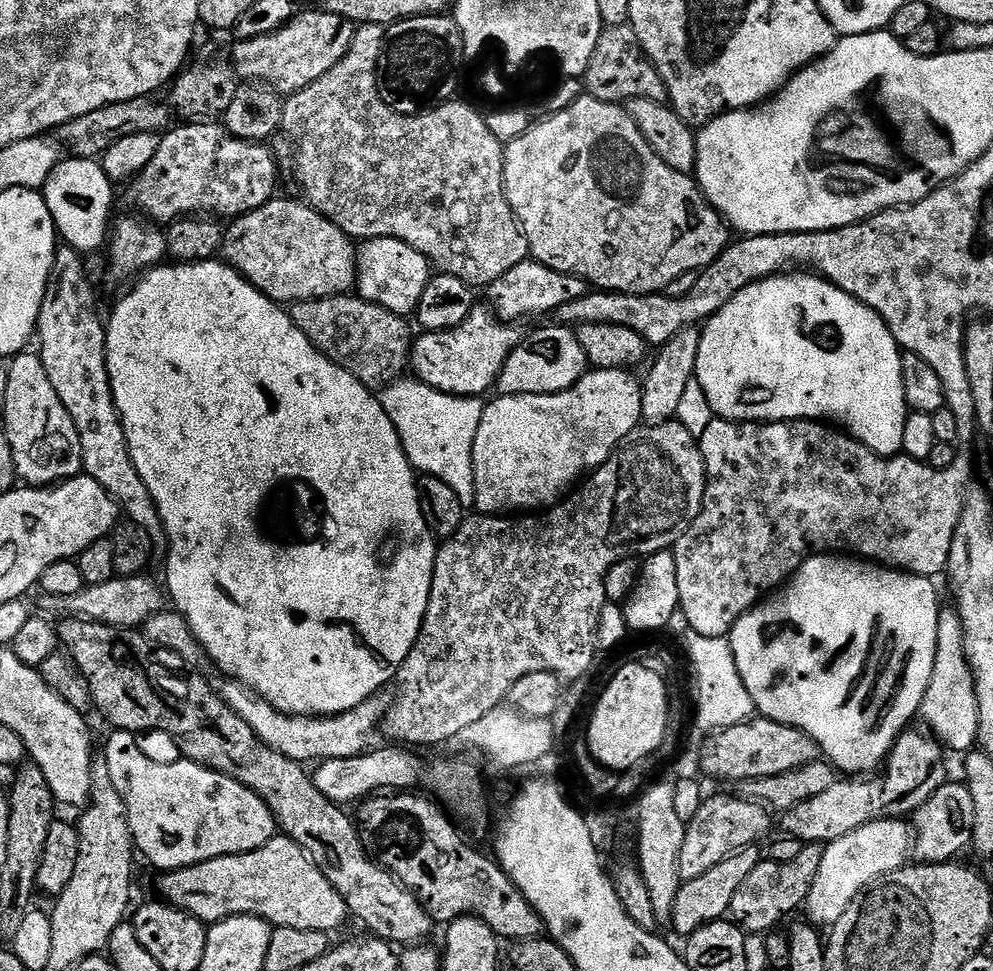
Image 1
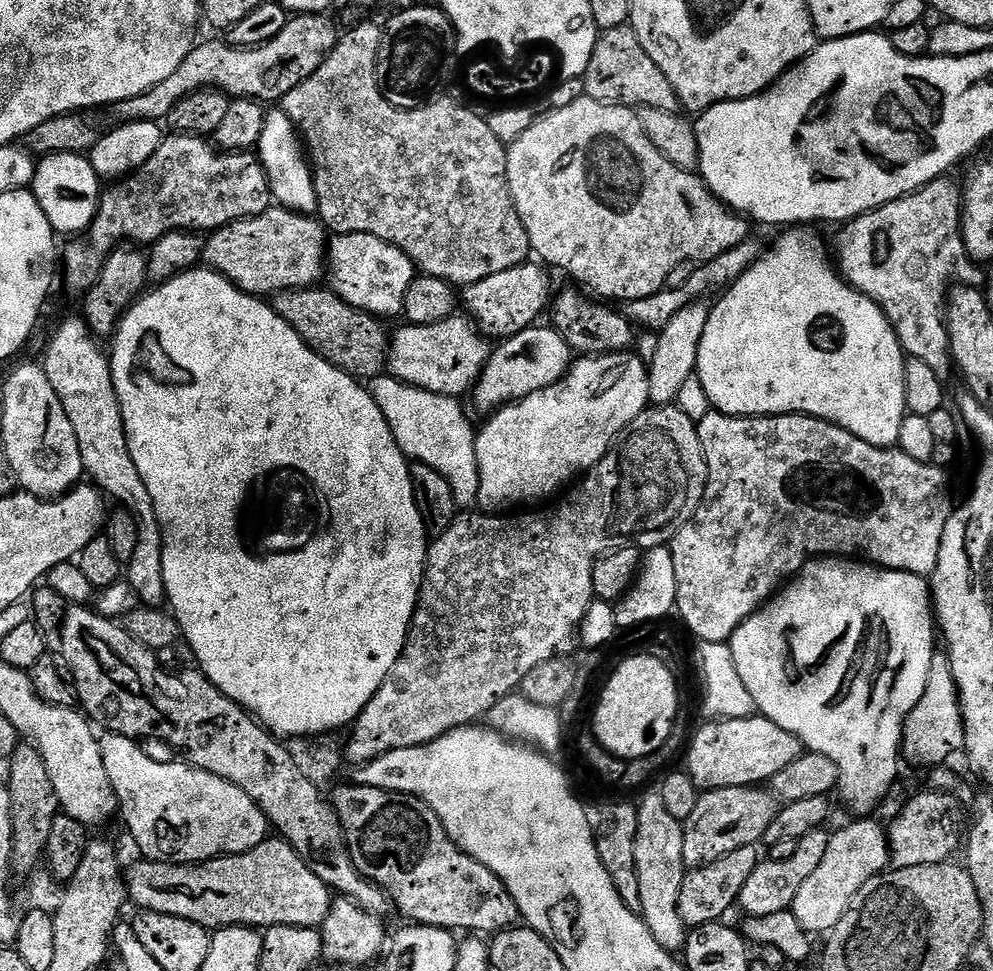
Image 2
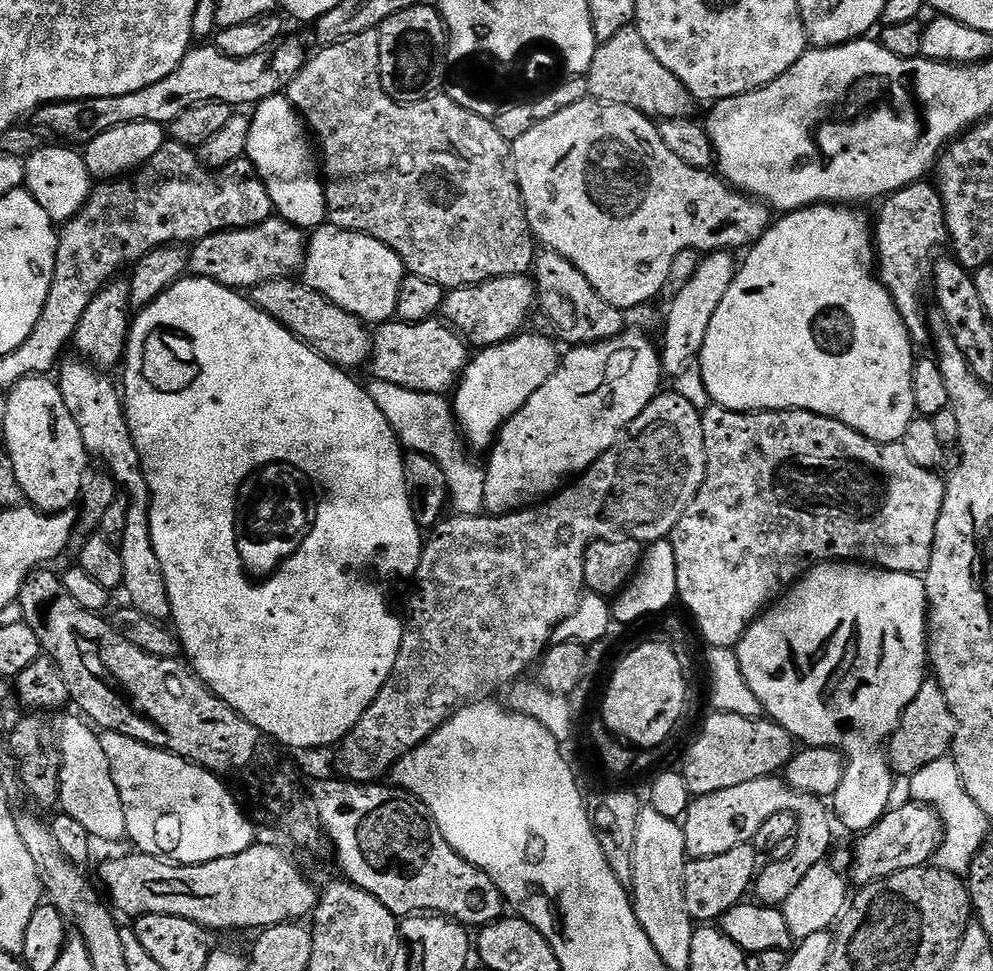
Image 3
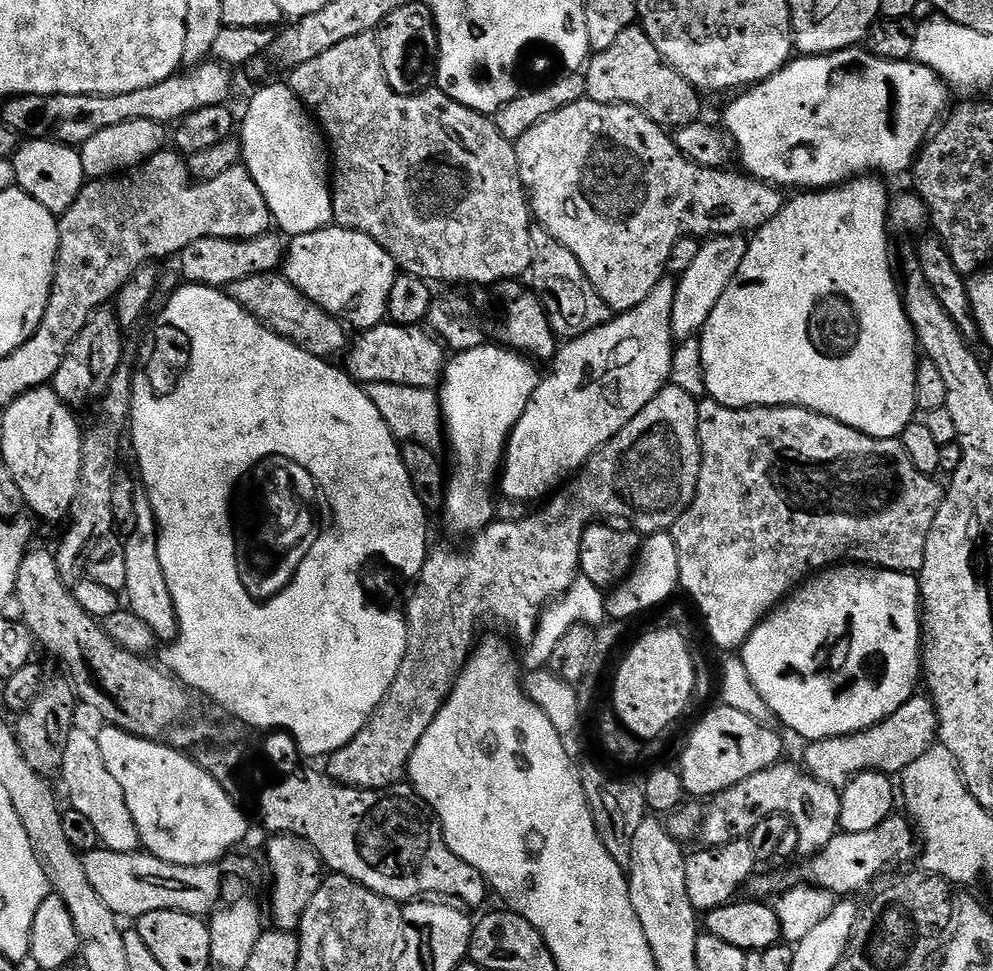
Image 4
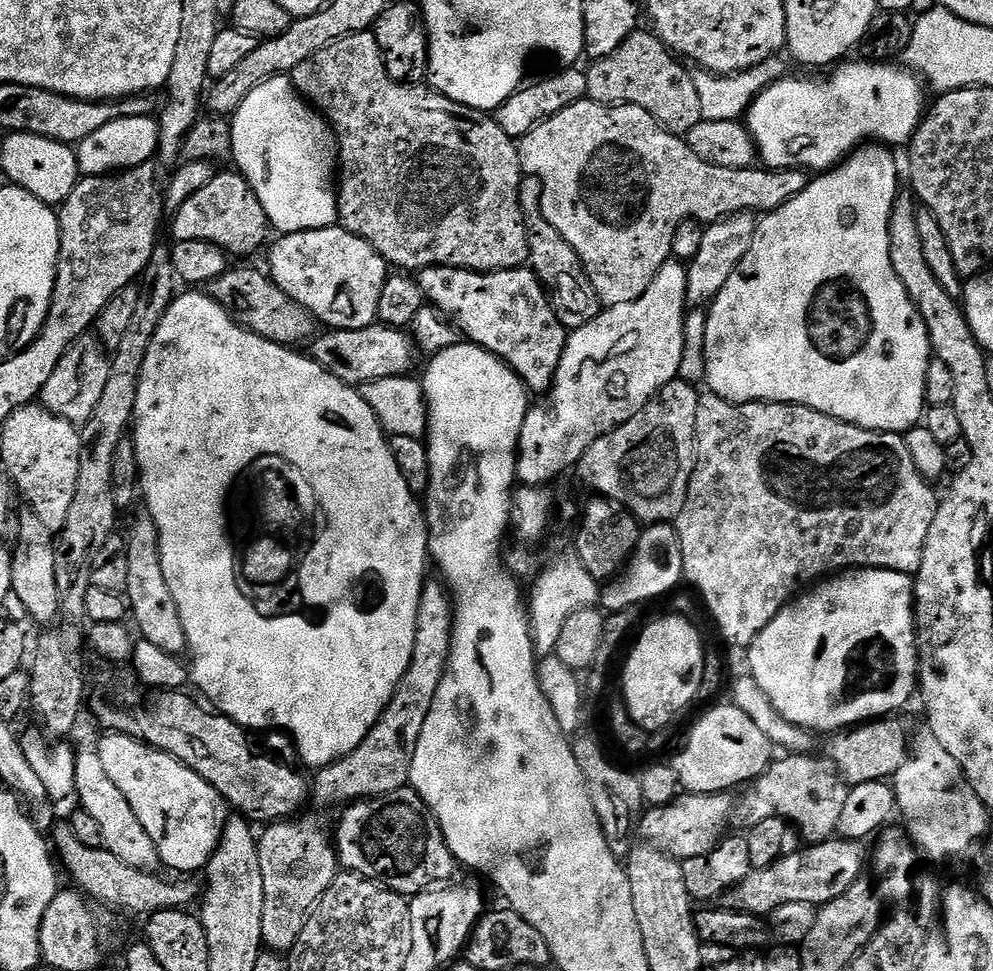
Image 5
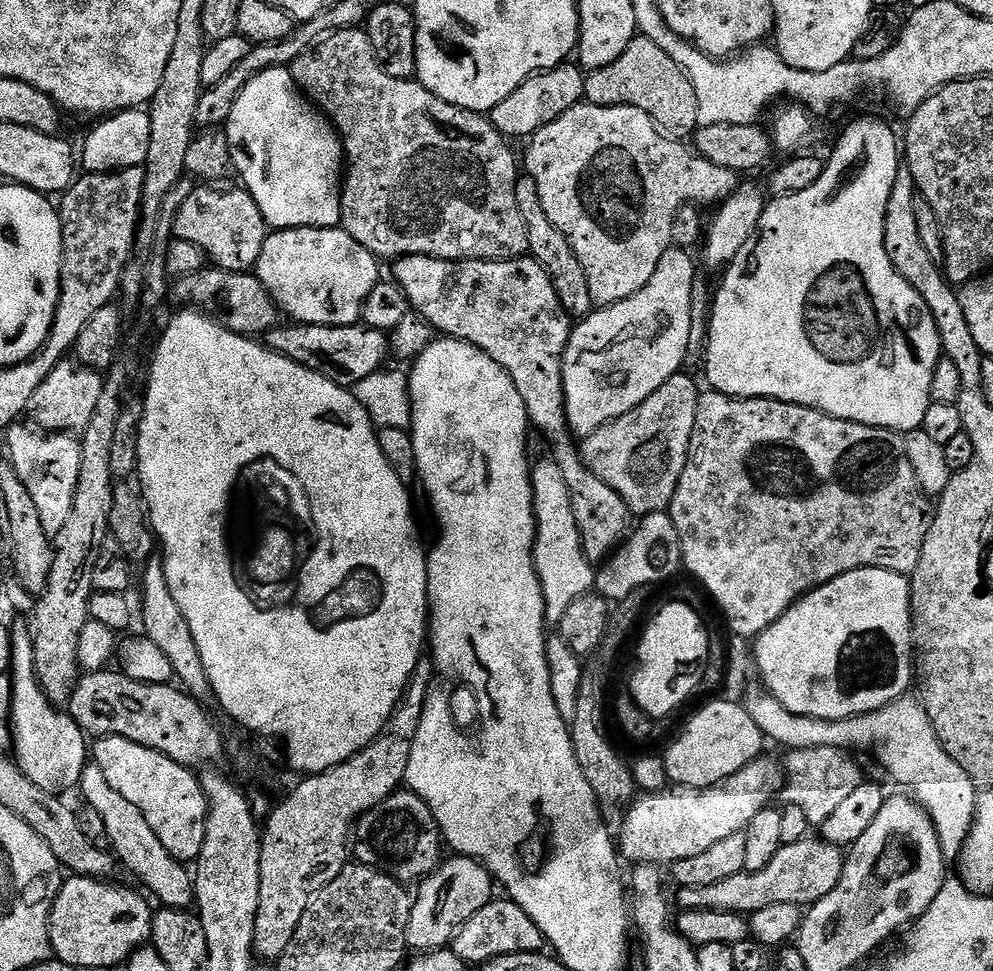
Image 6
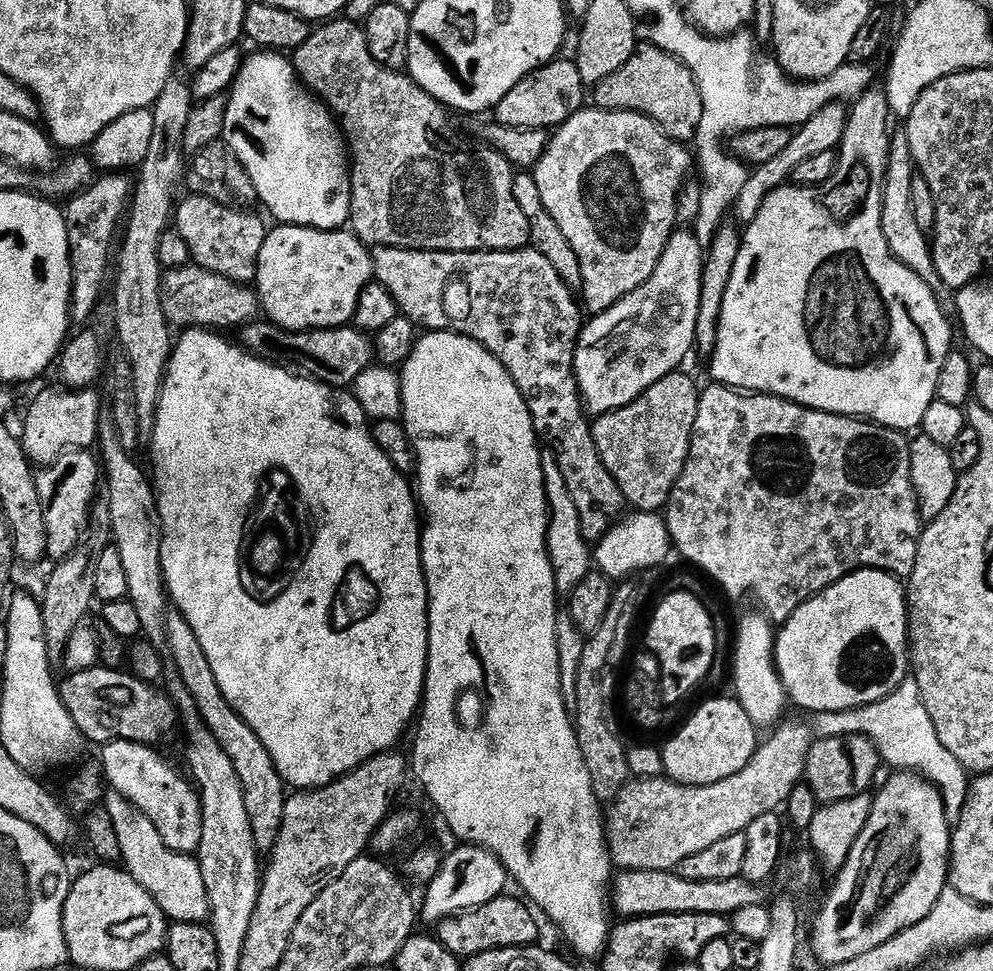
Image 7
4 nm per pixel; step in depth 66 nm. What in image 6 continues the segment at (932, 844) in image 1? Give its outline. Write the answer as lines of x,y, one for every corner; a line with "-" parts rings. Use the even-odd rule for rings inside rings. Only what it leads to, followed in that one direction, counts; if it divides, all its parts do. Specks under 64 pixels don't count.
805,838
793,844
784,844
767,866
753,872
739,872
722,882
697,888
680,888
681,909
714,910
715,912
738,912
751,914
779,903
799,906
811,906
818,903
844,874
846,856
837,845
828,843
823,838

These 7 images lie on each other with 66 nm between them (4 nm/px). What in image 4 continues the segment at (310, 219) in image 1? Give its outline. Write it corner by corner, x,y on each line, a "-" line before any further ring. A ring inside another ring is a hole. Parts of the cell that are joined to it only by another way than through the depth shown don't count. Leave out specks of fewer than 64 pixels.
275,231
249,240
198,238
198,242
190,242
190,246
186,246
179,252
180,268
178,267
178,272
189,284
201,284
207,288
224,290
234,282
242,282
242,278
277,271
283,265
285,251
285,237

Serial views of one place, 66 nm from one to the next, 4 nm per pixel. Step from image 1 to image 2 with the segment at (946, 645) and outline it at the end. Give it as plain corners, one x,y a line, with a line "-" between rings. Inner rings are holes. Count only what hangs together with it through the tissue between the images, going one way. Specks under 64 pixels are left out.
940,650
935,653
932,657
932,661
930,662
930,674
926,678
926,690
922,694
922,698
918,702
918,706
914,706
914,710
910,710
910,714
906,718
906,722
904,723
904,739
902,741
902,756
905,761
913,760
916,764
932,764
931,766
944,766
949,763
948,759
951,756
960,756
964,751
964,715
962,714
962,710
960,709
960,695
958,694
958,690
956,689
956,683
954,682
954,674
952,673
952,667
950,666
950,662
948,661
947,651

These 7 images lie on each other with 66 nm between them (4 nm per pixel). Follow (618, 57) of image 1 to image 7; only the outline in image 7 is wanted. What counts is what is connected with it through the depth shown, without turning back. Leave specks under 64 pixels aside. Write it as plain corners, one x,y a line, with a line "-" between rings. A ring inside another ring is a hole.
637,47
636,53
608,78
594,86
595,107
611,112
637,112
653,120
660,131
672,140
692,142
696,139
698,122
702,122
702,94
696,79
684,62
660,48

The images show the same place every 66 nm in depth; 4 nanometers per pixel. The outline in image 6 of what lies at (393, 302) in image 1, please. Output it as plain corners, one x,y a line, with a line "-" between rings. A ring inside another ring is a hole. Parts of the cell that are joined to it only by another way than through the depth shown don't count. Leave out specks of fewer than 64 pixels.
343,227
282,228
273,231
266,238
254,274
260,279
262,286
266,286
270,298
289,321
297,324
350,326
361,323
366,298
370,298
370,290
381,283
379,266
381,267
377,257
366,250
366,246
354,242
354,238
350,238

